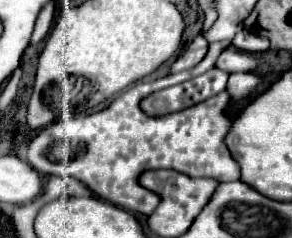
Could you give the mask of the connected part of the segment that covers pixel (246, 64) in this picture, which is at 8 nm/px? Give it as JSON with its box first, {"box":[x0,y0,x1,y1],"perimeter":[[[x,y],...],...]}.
{"box":[217,47,259,71],"perimeter":[[[229,47],[219,55],[217,67],[223,71],[253,71],[259,65],[257,65],[257,57],[253,57],[245,51],[239,51],[235,47]]]}

